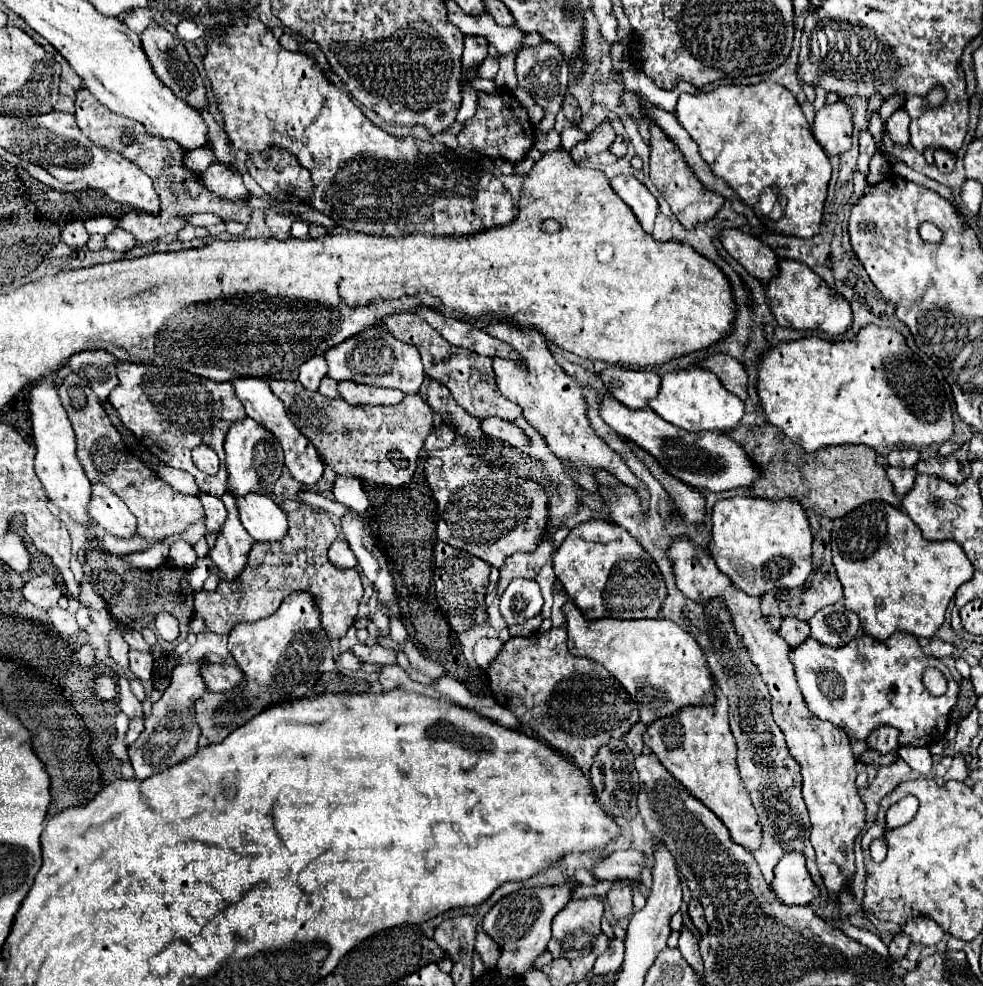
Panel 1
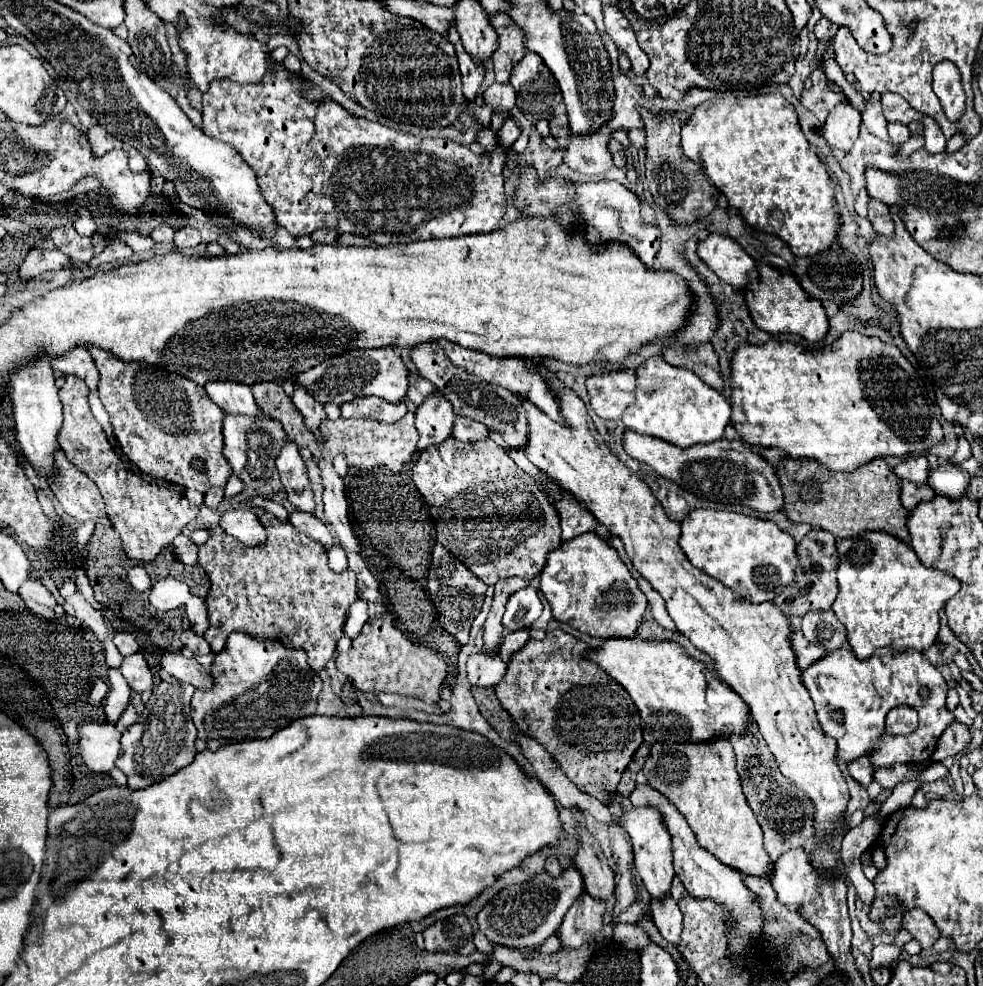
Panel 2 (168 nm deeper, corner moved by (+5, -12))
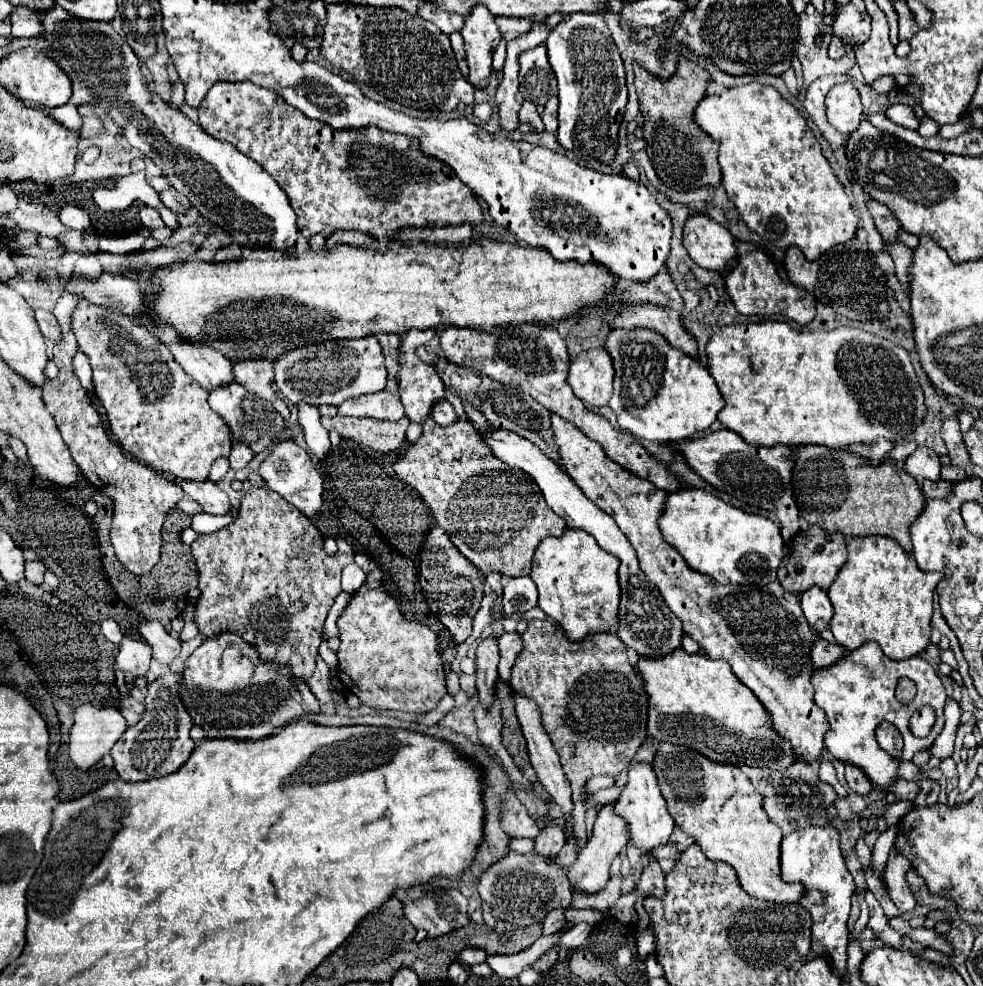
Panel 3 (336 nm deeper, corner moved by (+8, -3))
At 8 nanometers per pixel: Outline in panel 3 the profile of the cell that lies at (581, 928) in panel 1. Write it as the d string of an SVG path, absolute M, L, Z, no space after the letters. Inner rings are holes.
M604 805L598 811L598 819L594 823L592 839L588 839L586 847L580 851L580 859L578 859L576 867L568 869L568 879L570 879L572 891L574 893L582 893L582 895L596 895L596 893L604 891L606 883L610 879L610 875L608 875L610 863L624 849L626 843L628 843L628 829L624 827L624 821L612 811L610 805Z

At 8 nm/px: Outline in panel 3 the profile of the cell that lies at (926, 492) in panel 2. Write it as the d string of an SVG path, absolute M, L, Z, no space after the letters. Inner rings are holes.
M922 481L920 487L922 487L922 493L926 499L934 499L934 497L946 497L950 493L950 485L948 481Z

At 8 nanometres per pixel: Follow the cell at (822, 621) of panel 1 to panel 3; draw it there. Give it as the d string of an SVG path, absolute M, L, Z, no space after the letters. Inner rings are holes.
M810 587L802 595L802 611L816 633L822 633L826 627L830 627L830 621L834 617L832 603L826 591L820 591L820 587Z

